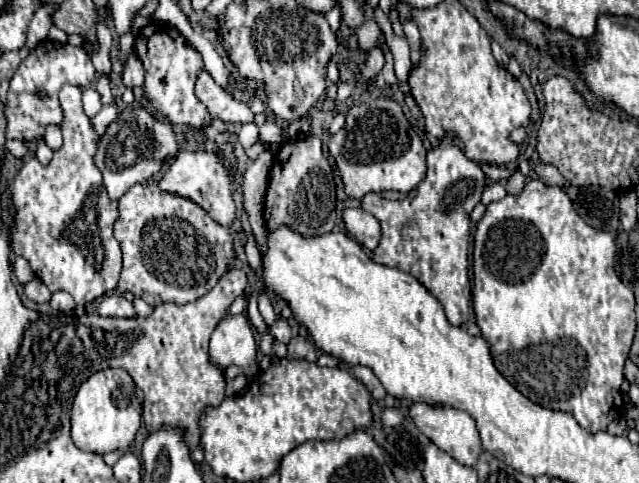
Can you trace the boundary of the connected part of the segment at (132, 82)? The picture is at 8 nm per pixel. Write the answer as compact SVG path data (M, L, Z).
M130 54L128 62L126 62L124 86L126 88L142 88L144 86L144 68L142 68L140 60L134 54Z

